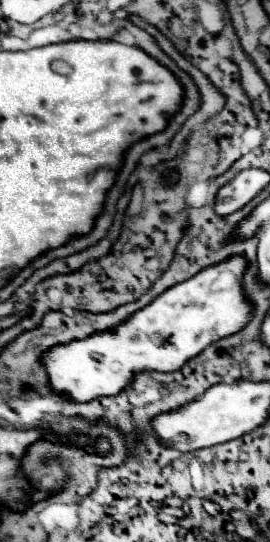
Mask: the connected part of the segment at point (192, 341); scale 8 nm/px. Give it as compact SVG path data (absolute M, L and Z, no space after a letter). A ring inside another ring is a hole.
M234 256L222 264L214 264L212 268L200 270L196 276L178 282L156 296L148 306L134 312L128 320L118 324L112 330L100 330L90 334L84 340L72 340L68 344L56 344L42 352L40 362L48 372L48 380L52 390L70 402L90 402L98 396L116 396L126 386L134 382L134 376L140 372L176 372L188 360L198 356L206 346L216 340L222 340L230 334L236 334L244 324L248 324L248 316L252 316L252 306L242 294L242 274L246 270L246 260L242 256Z

